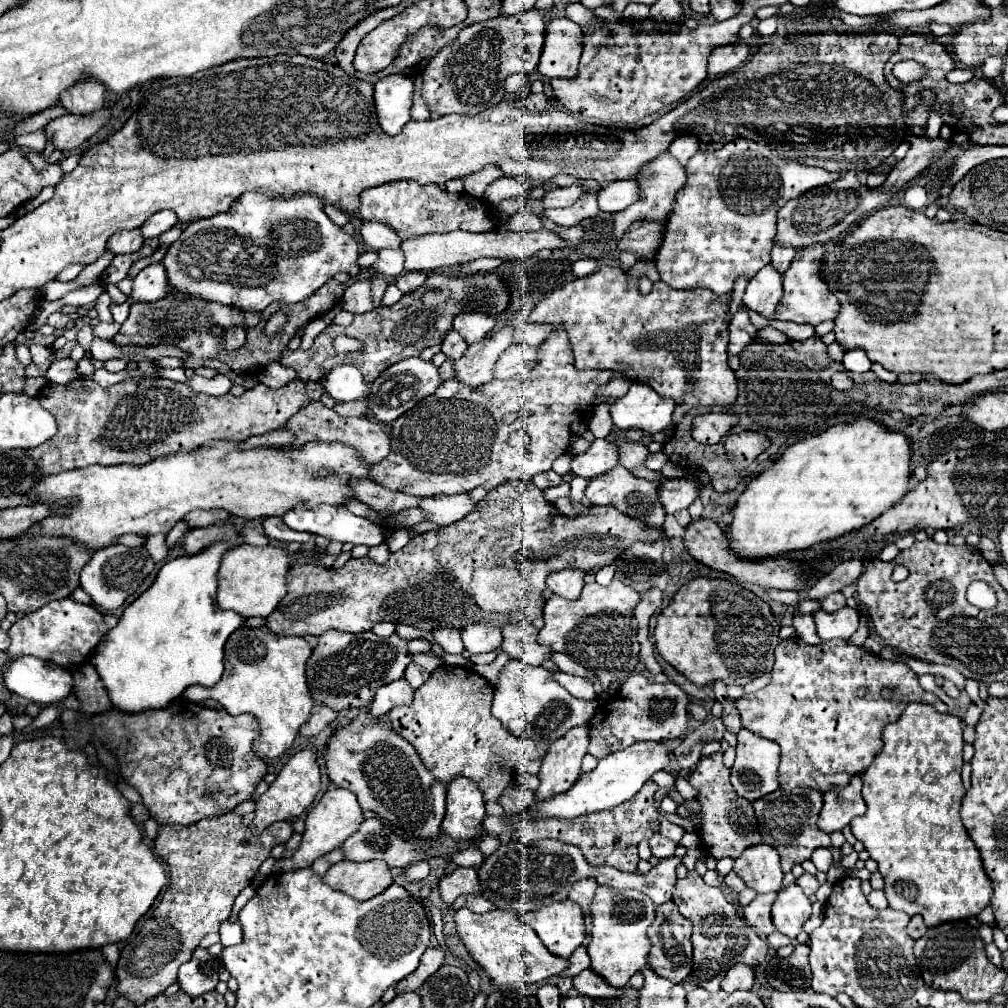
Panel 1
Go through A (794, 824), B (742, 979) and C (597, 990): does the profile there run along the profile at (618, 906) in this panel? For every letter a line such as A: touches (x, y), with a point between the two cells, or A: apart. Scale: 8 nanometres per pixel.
A: apart
B: apart
C: touches (603, 979)

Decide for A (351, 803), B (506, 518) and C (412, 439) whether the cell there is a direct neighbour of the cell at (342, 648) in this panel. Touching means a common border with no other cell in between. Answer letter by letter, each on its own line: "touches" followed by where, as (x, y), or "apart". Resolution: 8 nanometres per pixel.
A: apart
B: touches (345, 631)
C: apart

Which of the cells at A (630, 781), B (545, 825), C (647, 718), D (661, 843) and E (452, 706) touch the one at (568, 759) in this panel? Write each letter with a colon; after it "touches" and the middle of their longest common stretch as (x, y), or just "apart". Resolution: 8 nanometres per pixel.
A: touches (561, 792)
B: apart
C: touches (588, 738)
D: apart
E: touches (546, 752)

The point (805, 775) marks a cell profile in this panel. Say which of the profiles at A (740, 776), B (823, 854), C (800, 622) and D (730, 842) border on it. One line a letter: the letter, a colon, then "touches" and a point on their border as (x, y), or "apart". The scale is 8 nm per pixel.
A: touches (775, 743)
B: apart
C: touches (806, 641)
D: apart

